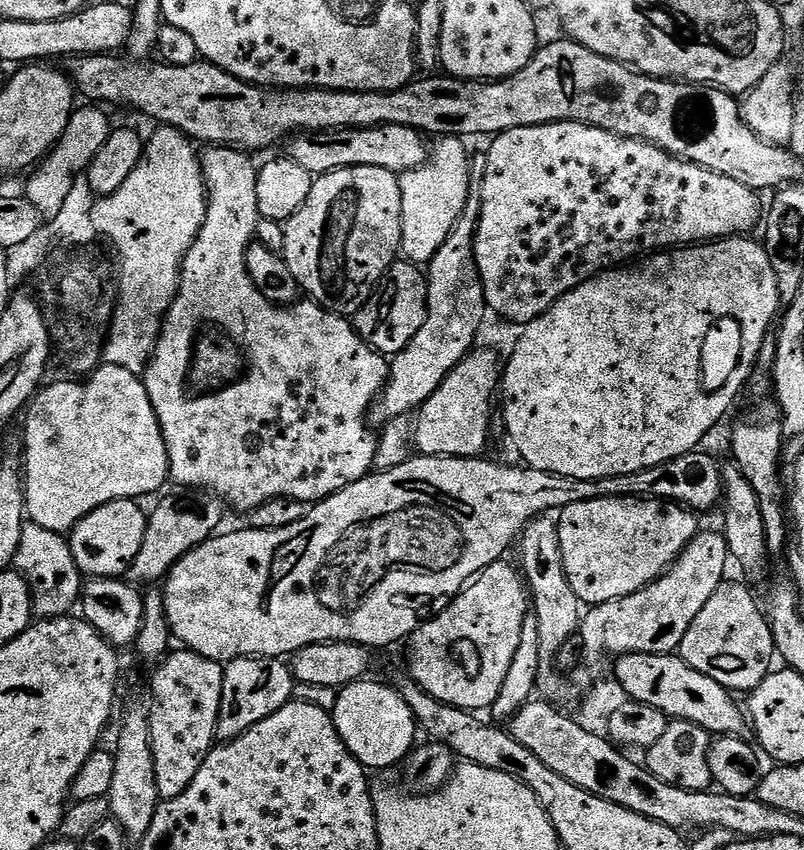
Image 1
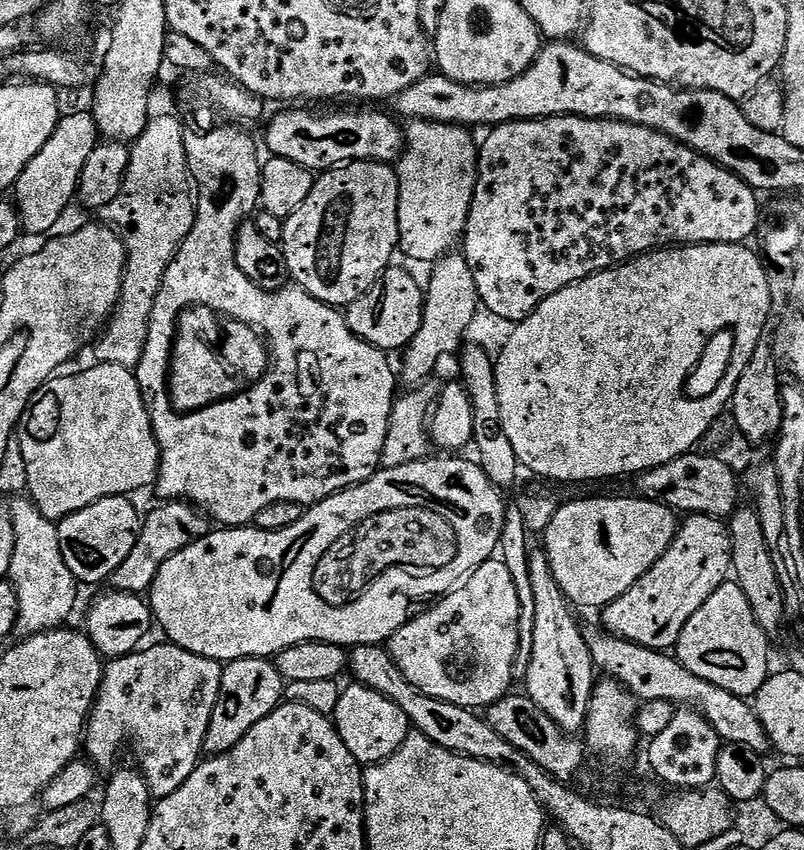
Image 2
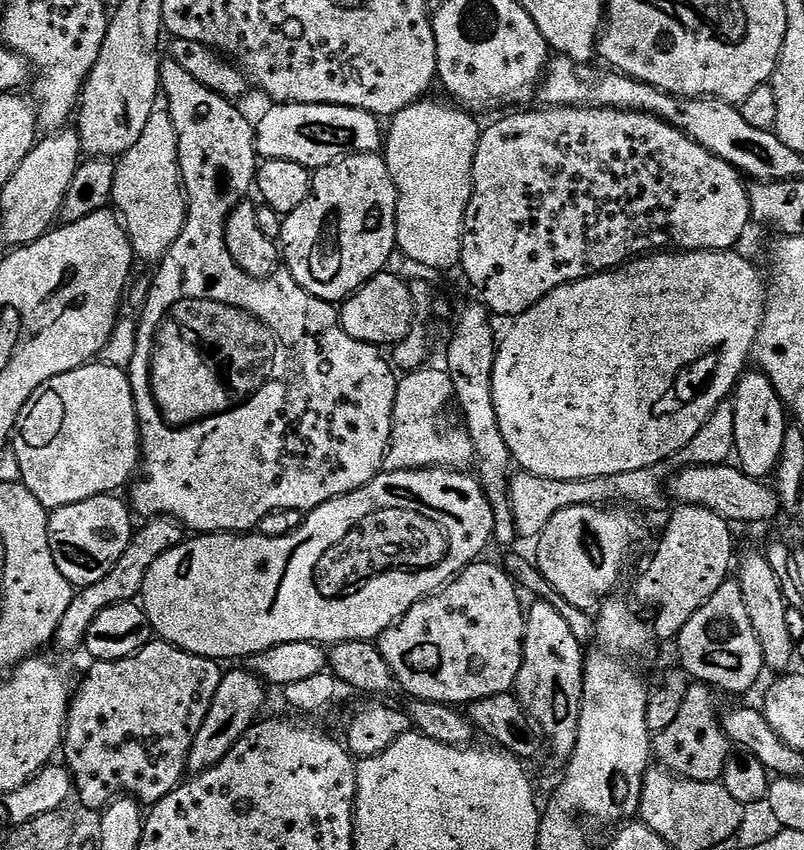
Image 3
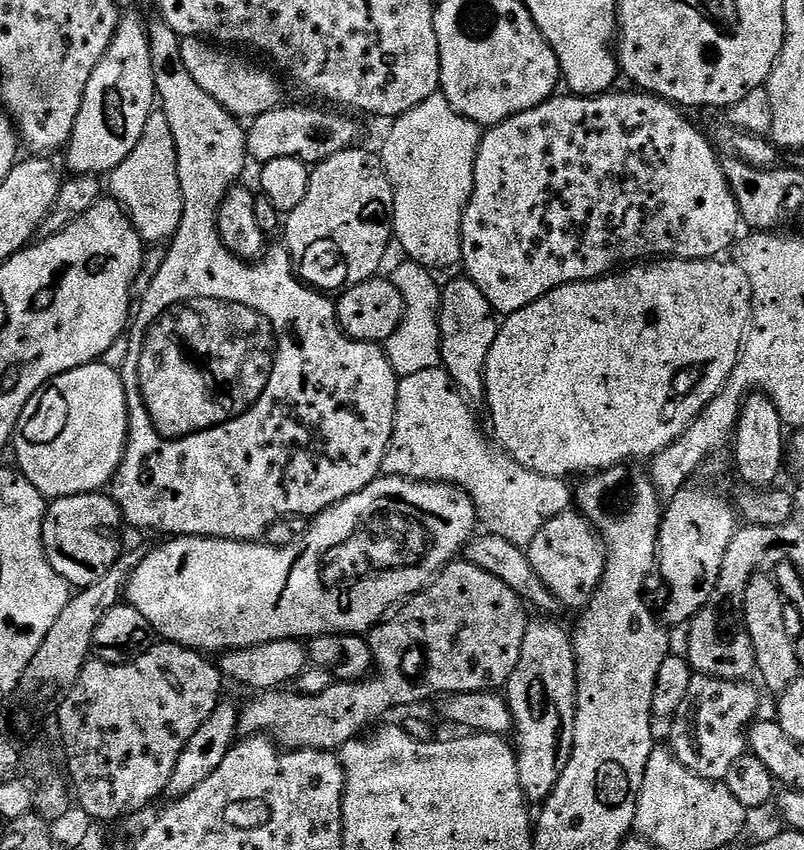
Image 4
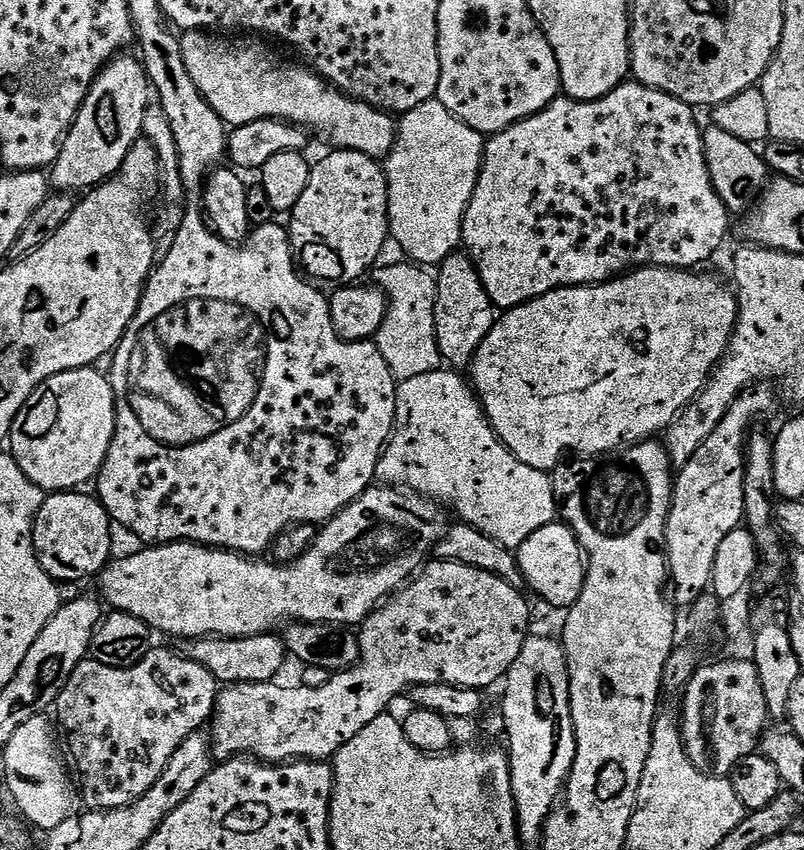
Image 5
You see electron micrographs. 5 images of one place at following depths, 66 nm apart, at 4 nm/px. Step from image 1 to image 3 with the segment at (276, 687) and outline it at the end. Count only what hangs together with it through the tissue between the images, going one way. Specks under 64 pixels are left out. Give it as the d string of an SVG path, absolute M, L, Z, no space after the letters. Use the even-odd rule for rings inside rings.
M225 671L220 678L220 685L214 694L214 702L210 702L210 710L206 714L206 722L202 722L202 730L198 730L198 738L194 738L194 746L190 746L188 755L188 772L199 774L210 770L232 747L238 743L253 724L257 723L260 711L264 708L265 681L255 672Z

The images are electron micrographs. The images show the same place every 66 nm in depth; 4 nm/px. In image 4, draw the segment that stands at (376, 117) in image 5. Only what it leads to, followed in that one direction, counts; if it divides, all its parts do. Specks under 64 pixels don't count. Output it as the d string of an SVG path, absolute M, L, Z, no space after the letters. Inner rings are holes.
M186 36L180 41L182 50L182 62L186 70L194 77L194 82L218 102L231 116L237 118L255 118L263 112L269 112L271 108L281 107L284 92L280 84L264 68L235 56L235 51L225 50L215 43L209 42L198 36Z

